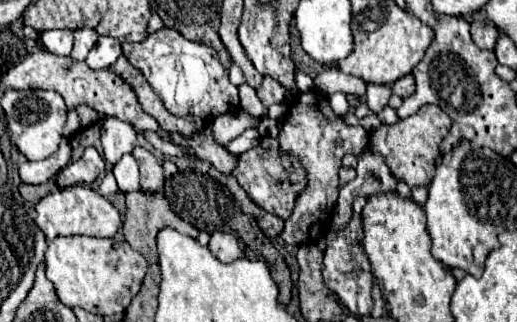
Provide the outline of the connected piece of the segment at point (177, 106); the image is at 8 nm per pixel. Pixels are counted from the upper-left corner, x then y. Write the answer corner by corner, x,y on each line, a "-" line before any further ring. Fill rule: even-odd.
159,29
141,43
123,43
123,55
147,77
163,105
177,117
197,115
215,119
223,113
239,111
237,87
229,81
227,69
219,63
217,51
205,43
193,43
173,29

